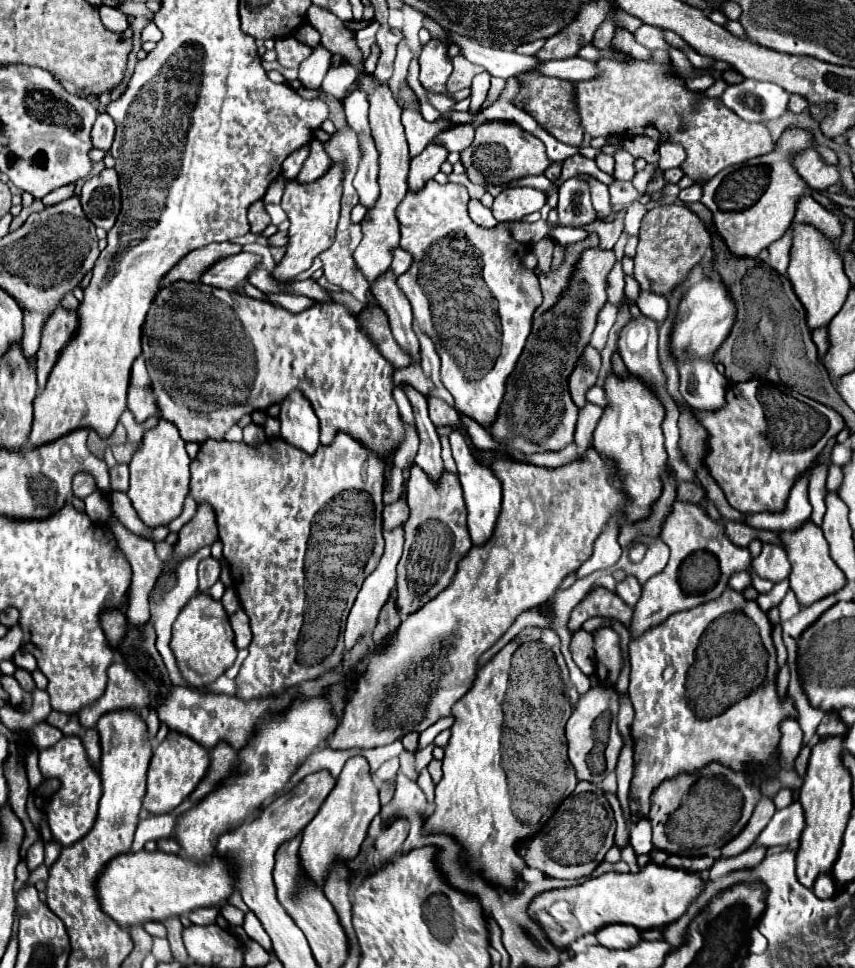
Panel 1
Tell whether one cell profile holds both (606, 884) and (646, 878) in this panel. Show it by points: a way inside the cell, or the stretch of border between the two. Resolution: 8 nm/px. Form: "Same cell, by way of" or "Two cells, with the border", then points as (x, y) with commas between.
Same cell, by way of (626, 881)

